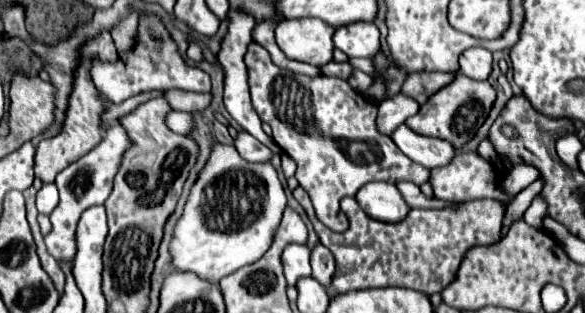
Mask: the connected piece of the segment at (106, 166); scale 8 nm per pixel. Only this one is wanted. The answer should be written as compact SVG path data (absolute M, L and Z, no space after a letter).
M111 122L107 128L103 128L103 140L99 142L99 146L95 146L81 160L73 162L69 168L65 168L57 176L55 184L59 188L59 204L51 212L53 230L49 236L45 236L47 250L53 258L71 260L77 254L75 230L77 230L77 222L81 218L81 212L87 210L89 206L103 204L107 200L107 196L111 194L111 188L113 188L113 176L119 168L119 160L121 160L123 152L127 150L127 144L129 144L129 140L127 140L127 134L123 132L123 128L117 122Z

